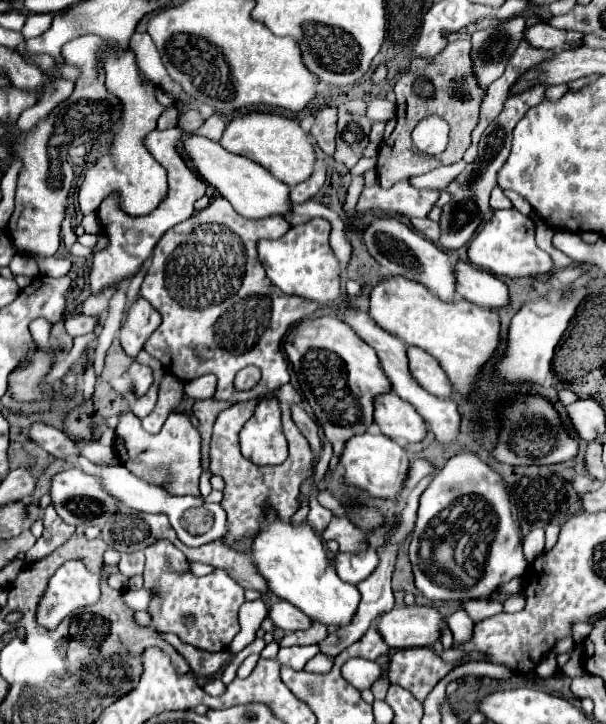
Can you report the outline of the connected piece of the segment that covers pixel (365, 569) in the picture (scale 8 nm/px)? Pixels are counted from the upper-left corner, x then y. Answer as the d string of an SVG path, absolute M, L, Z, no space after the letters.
M368 544L368 548L362 552L336 552L334 566L340 580L358 584L374 572L374 568L378 566L378 556L374 546Z

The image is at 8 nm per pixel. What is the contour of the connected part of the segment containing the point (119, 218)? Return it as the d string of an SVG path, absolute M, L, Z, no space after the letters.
M170 128L170 130L152 130L144 144L150 150L150 154L156 160L162 160L162 166L168 172L168 198L150 214L140 216L140 218L130 218L128 214L124 214L118 208L118 200L112 194L110 198L106 198L100 208L98 208L98 218L102 222L102 230L108 236L108 248L98 252L94 256L92 262L92 272L90 272L90 286L92 286L92 294L102 294L106 288L114 288L118 290L122 286L122 282L130 280L142 266L144 262L150 258L156 242L176 224L188 220L194 212L194 202L206 194L206 182L200 180L182 160L182 156L178 154L178 144L182 140L182 130L180 128Z

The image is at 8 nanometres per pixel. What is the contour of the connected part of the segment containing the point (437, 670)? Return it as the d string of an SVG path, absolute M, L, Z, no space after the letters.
M406 648L390 656L388 678L412 692L418 702L424 702L432 688L462 662L444 662L432 648Z

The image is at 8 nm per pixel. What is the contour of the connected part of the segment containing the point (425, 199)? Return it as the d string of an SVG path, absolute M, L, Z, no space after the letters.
M410 180L396 182L390 190L378 186L368 186L360 194L358 212L372 212L372 210L384 210L384 212L400 212L404 216L416 216L424 218L430 214L430 210L436 206L442 190L432 188L414 188Z

